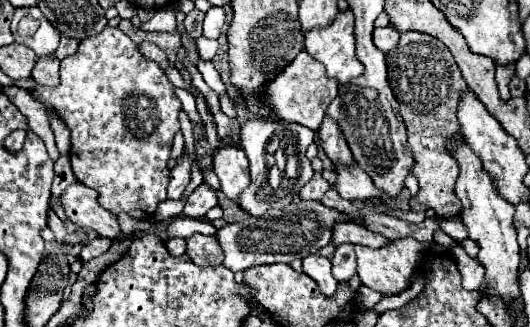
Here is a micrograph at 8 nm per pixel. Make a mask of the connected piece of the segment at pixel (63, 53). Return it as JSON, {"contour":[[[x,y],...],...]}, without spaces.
{"contour":[[[62,36],[62,40],[60,40],[60,46],[58,46],[58,50],[56,50],[56,54],[54,54],[54,56],[56,56],[58,60],[62,60],[62,58],[66,58],[66,56],[72,56],[72,54],[76,54],[76,48],[78,48],[78,40]]]}

